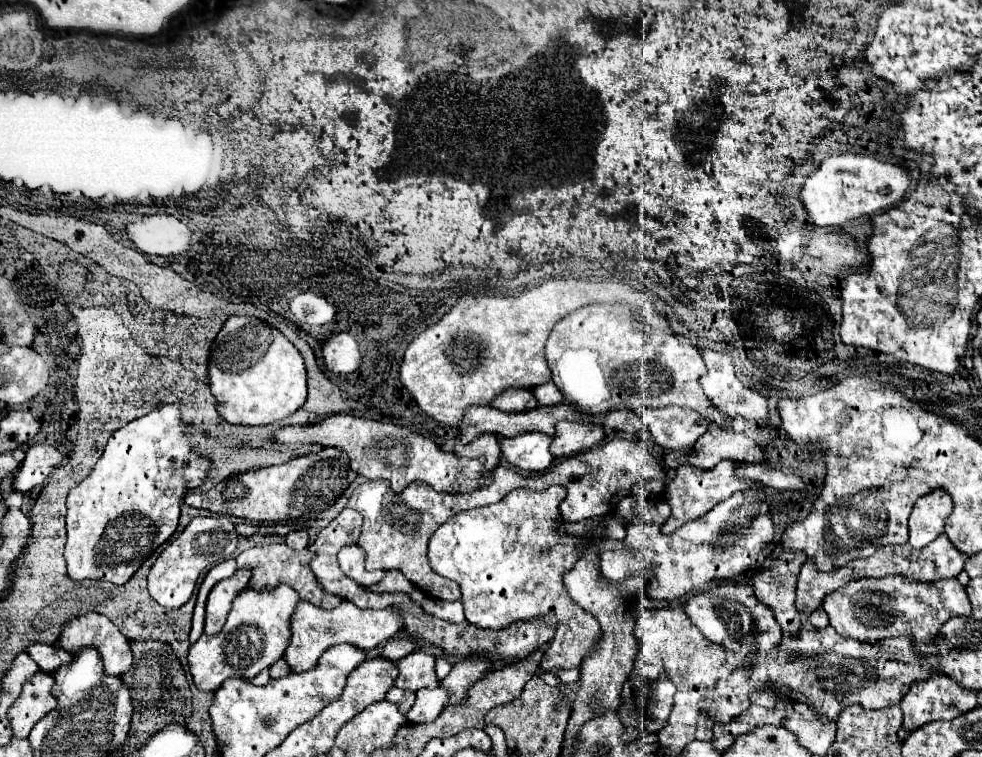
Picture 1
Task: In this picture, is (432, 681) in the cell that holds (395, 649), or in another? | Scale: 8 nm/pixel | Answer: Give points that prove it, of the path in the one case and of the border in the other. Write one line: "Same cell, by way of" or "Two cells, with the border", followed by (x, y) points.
Two cells, with the border (396, 663), (398, 660), (400, 660), (400, 658), (403, 658), (405, 655), (411, 654), (413, 651), (415, 651), (416, 648)

